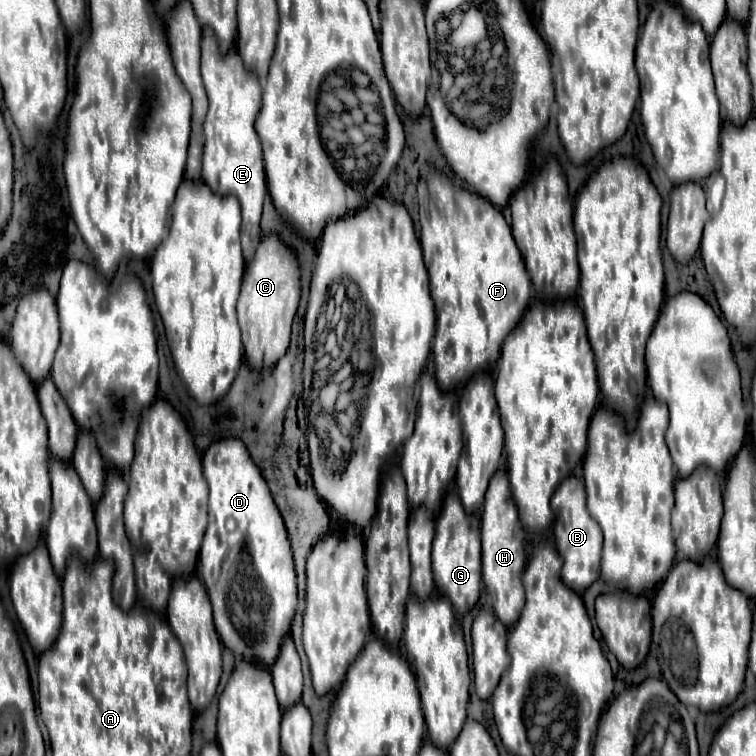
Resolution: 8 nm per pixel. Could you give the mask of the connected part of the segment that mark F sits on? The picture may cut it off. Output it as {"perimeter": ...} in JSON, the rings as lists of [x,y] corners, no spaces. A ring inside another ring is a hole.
{"perimeter":[[[425,172],[419,182],[419,222],[421,222],[421,248],[425,266],[431,280],[431,298],[437,312],[437,328],[432,341],[435,378],[441,390],[455,388],[467,382],[477,372],[489,372],[499,358],[505,336],[521,322],[529,298],[531,280],[515,246],[510,224],[503,214],[485,198],[463,188],[455,188],[441,172]]]}

